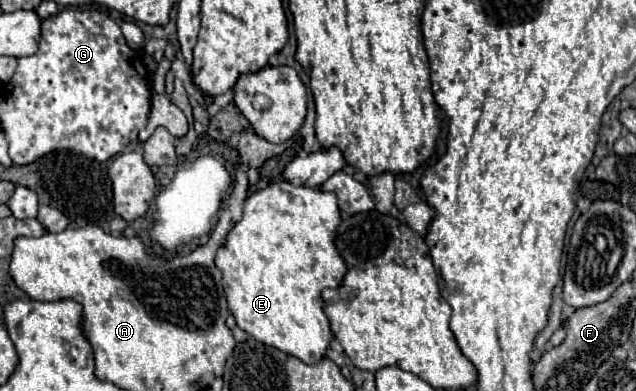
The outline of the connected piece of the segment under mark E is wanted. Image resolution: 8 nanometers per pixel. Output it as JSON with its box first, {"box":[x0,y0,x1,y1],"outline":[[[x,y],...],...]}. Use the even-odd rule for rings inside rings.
{"box":[215,180,347,364],"outline":[[[281,180],[257,190],[245,200],[243,218],[233,226],[225,246],[221,246],[215,256],[215,264],[223,272],[229,310],[233,312],[237,326],[255,340],[291,354],[305,364],[317,364],[325,356],[333,338],[329,318],[323,312],[321,292],[325,288],[339,288],[343,276],[347,274],[347,264],[343,262],[339,250],[335,250],[339,222],[341,214],[335,194],[307,186],[293,186],[291,182]]]}

